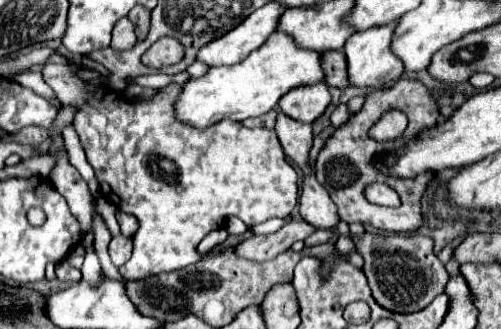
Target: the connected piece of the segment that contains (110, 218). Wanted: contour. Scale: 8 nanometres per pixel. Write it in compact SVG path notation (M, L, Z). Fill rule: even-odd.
M100 196L100 198L96 200L96 204L98 204L98 212L102 214L104 222L108 224L108 228L110 228L112 236L118 236L118 234L120 234L120 228L118 228L118 222L116 222L116 218L114 218L114 214L116 214L114 204L112 204L110 200L106 200L104 196Z

